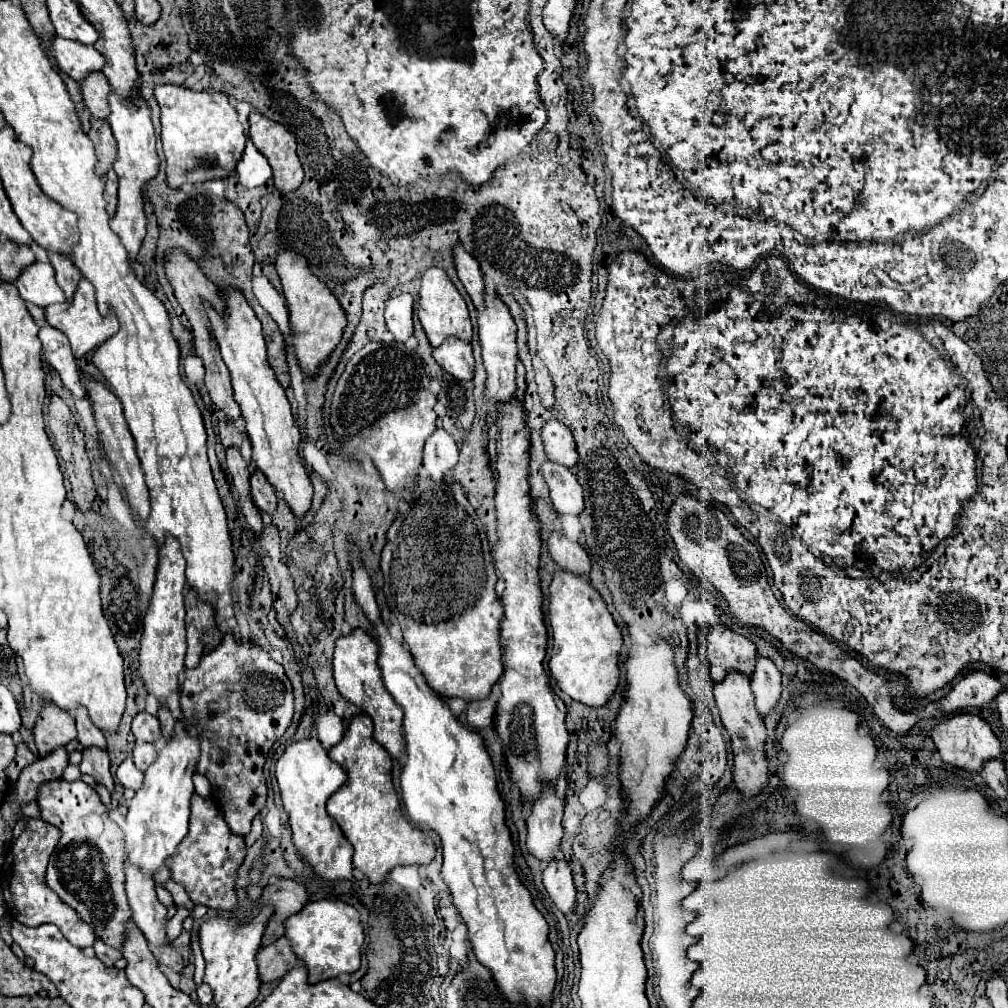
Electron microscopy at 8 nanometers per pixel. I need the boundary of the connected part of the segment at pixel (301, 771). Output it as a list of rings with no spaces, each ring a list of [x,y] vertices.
[[[303,739],[291,743],[279,757],[275,767],[277,783],[283,797],[283,807],[289,813],[289,825],[293,831],[293,845],[305,857],[317,875],[323,879],[353,879],[353,847],[343,837],[339,825],[327,815],[327,799],[343,787],[347,771],[329,759],[319,739]]]

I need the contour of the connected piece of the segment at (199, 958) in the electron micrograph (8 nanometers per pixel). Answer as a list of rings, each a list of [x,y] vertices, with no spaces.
[[[191,931],[191,948],[193,951],[195,966],[195,985],[199,987],[199,985],[203,983],[203,973],[205,973],[205,960],[200,949],[198,933],[195,931]]]

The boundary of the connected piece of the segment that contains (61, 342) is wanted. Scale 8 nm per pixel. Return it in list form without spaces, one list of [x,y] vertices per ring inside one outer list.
[[[43,325],[39,329],[39,339],[43,345],[45,361],[59,373],[63,385],[73,393],[73,397],[77,397],[77,399],[87,397],[87,391],[81,383],[81,371],[79,371],[77,359],[71,353],[67,337],[61,331],[57,331],[49,325]]]

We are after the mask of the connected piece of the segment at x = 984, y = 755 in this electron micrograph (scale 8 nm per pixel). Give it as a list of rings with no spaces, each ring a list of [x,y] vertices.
[[[957,713],[939,725],[933,727],[931,739],[945,763],[957,765],[967,771],[979,771],[985,761],[989,759],[999,759],[1001,757],[1001,741],[995,737],[991,727],[975,713]]]

